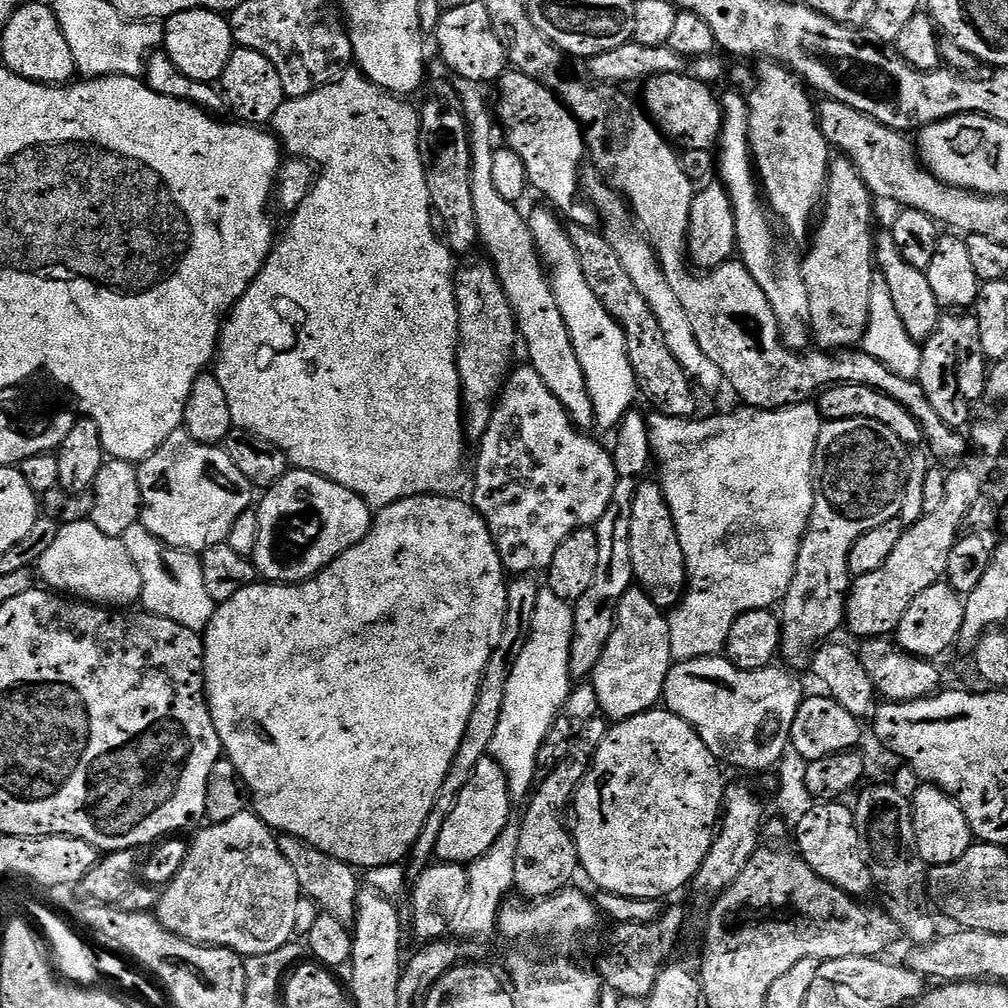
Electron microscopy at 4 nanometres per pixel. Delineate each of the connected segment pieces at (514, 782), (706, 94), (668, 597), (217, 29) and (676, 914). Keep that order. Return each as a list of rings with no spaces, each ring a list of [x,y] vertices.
[[[541,591],[530,638],[507,682],[506,702],[502,706],[502,718],[494,734],[490,755],[502,766],[508,778],[513,805],[516,806],[523,805],[534,791],[538,780],[540,751],[574,689],[570,648],[574,638],[575,618],[573,605],[567,604],[552,592]]]
[[[671,72],[648,77],[643,81],[642,88],[642,104],[649,117],[656,127],[681,149],[706,152],[719,145],[720,131],[724,126],[724,110],[721,101],[712,93],[715,91],[709,85],[696,80],[691,74]]]
[[[640,482],[636,485],[636,493],[634,494],[634,502],[632,503],[632,521],[630,522],[630,562],[632,563],[632,575],[635,583],[649,596],[650,601],[654,605],[663,610],[671,610],[681,603],[684,599],[686,585],[688,582],[688,571],[686,570],[686,558],[682,554],[682,542],[678,542],[678,530],[674,526],[674,518],[670,514],[670,506],[664,497],[664,491],[659,486],[659,483],[652,482],[652,484],[644,484],[648,482]]]
[[[205,8],[186,10],[182,14],[174,14],[163,21],[164,43],[163,51],[174,62],[182,74],[207,84],[219,81],[224,75],[226,66],[232,57],[234,41],[232,25],[221,13],[211,12]]]
[[[672,907],[652,924],[621,924],[613,927],[612,949],[605,954],[604,961],[601,962],[600,968],[598,967],[603,983],[621,997],[651,997],[658,974],[673,959],[672,951],[680,940],[680,931],[683,928],[683,914]]]

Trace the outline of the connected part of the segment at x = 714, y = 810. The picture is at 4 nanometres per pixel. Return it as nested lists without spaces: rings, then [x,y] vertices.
[[[651,710],[638,714],[629,720],[620,723],[613,723],[612,729],[600,740],[600,745],[596,748],[596,757],[592,760],[592,768],[585,771],[584,780],[576,792],[574,801],[574,813],[576,812],[576,824],[574,823],[574,835],[576,838],[576,849],[583,875],[588,875],[597,885],[597,889],[622,894],[626,898],[650,898],[658,900],[668,898],[671,892],[679,890],[683,884],[691,885],[696,878],[696,872],[702,866],[706,854],[710,850],[714,839],[714,829],[722,816],[724,807],[724,790],[726,779],[720,771],[722,765],[714,754],[702,742],[702,738],[688,723],[682,718],[678,718],[667,710]]]

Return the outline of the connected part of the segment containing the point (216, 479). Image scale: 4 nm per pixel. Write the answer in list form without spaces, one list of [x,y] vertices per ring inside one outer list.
[[[187,430],[170,434],[170,438],[166,438],[158,450],[154,450],[154,454],[139,461],[138,471],[140,493],[144,498],[139,523],[165,546],[180,552],[203,554],[210,550],[210,546],[225,543],[238,518],[242,518],[242,514],[253,507],[254,485],[248,481],[246,474],[242,474],[242,470],[238,470],[238,466],[234,466],[228,451],[215,444],[198,442]]]

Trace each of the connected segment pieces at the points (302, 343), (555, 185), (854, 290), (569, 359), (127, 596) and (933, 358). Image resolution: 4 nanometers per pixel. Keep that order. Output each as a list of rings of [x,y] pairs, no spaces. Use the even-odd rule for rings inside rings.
[[[349,70],[340,79],[306,94],[301,100],[285,99],[284,104],[278,106],[278,114],[273,118],[271,127],[283,147],[287,151],[289,148],[293,157],[315,162],[321,170],[312,193],[302,202],[302,206],[291,213],[288,233],[281,240],[279,237],[258,278],[248,287],[235,308],[229,311],[220,330],[218,355],[214,360],[214,375],[218,382],[222,382],[222,390],[226,390],[235,427],[274,442],[274,446],[288,455],[288,463],[293,469],[313,472],[338,482],[338,486],[346,486],[346,490],[358,494],[373,510],[389,508],[394,502],[411,496],[456,496],[463,493],[460,491],[464,483],[470,480],[469,473],[468,476],[464,473],[466,433],[460,398],[460,374],[456,365],[460,327],[452,268],[454,256],[438,235],[434,223],[432,199],[420,157],[420,113],[408,103],[407,99],[379,88],[363,72]]]
[[[508,70],[500,77],[498,87],[500,87],[500,101],[497,104],[495,101],[494,112],[498,117],[499,127],[503,131],[504,128],[508,131],[507,147],[512,148],[514,154],[522,158],[522,162],[526,162],[529,185],[535,191],[537,188],[549,200],[547,203],[553,209],[563,213],[569,221],[579,221],[582,217],[580,215],[584,212],[583,206],[576,204],[576,183],[580,180],[580,163],[584,160],[585,133],[582,131],[581,124],[574,119],[571,112],[565,108],[563,100],[547,83],[536,80],[532,76]]]
[[[840,154],[828,165],[828,184],[824,188],[824,199],[822,201],[822,211],[818,216],[818,223],[815,225],[814,231],[810,236],[810,243],[807,245],[808,253],[803,253],[800,269],[802,270],[802,278],[806,282],[806,294],[810,294],[810,336],[813,341],[816,340],[821,349],[824,350],[852,350],[863,341],[864,332],[867,330],[868,319],[870,318],[870,290],[871,282],[878,271],[876,267],[876,242],[874,239],[874,231],[872,232],[872,203],[874,197],[872,191],[866,186],[866,182],[862,178],[862,174],[856,168],[855,160],[848,159],[847,156]]]
[[[457,79],[455,99],[460,101],[460,108],[464,111],[464,118],[468,123],[468,137],[472,147],[472,178],[474,197],[474,218],[478,218],[478,234],[483,251],[488,251],[487,259],[492,269],[498,274],[502,290],[506,290],[506,298],[510,302],[512,312],[516,316],[516,330],[522,341],[522,348],[528,351],[527,363],[534,370],[538,370],[538,376],[550,386],[550,392],[562,406],[570,418],[581,430],[588,430],[596,424],[594,414],[594,402],[590,398],[590,390],[586,386],[586,374],[582,370],[582,362],[578,362],[578,354],[574,354],[574,342],[570,342],[570,330],[566,330],[566,318],[562,318],[562,310],[558,310],[558,302],[554,298],[552,281],[546,271],[546,265],[540,255],[540,249],[536,246],[536,239],[532,233],[532,225],[519,211],[517,205],[506,202],[502,194],[494,186],[493,163],[494,154],[498,147],[498,141],[492,135],[498,132],[494,123],[494,112],[490,107],[490,100],[484,97],[485,89],[481,85],[469,80]]]
[[[91,519],[63,525],[54,538],[53,544],[46,550],[46,554],[42,554],[38,571],[45,580],[43,583],[49,589],[97,606],[132,606],[135,605],[132,603],[135,600],[137,603],[144,594],[142,574],[138,570],[134,558],[130,558],[123,539],[110,534],[102,534],[102,530],[98,530],[98,526],[94,526]]]
[[[945,315],[936,333],[923,343],[922,349],[918,379],[922,390],[926,390],[928,401],[934,410],[938,410],[938,418],[942,418],[942,422],[957,430],[967,429],[973,423],[972,411],[976,403],[986,396],[990,371],[990,361],[982,348],[975,315]]]

